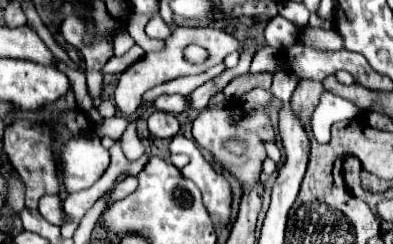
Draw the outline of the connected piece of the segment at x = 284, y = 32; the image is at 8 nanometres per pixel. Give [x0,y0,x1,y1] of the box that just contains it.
[265,16,297,48]

